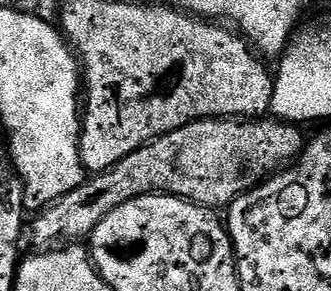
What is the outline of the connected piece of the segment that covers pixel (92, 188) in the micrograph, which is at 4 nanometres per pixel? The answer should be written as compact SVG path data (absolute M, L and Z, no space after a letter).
M262 117L260 119L197 119L194 123L183 125L171 133L152 139L144 143L135 153L123 157L106 171L90 174L71 193L67 193L57 203L51 203L37 216L32 216L27 227L27 239L34 243L34 248L49 249L54 245L73 245L81 238L92 236L93 231L107 217L119 209L119 205L127 205L127 201L135 201L135 197L144 195L174 195L180 199L189 199L200 207L210 209L225 209L239 196L245 195L252 187L264 183L270 175L301 154L307 142L302 128L296 123L286 123L276 117Z

